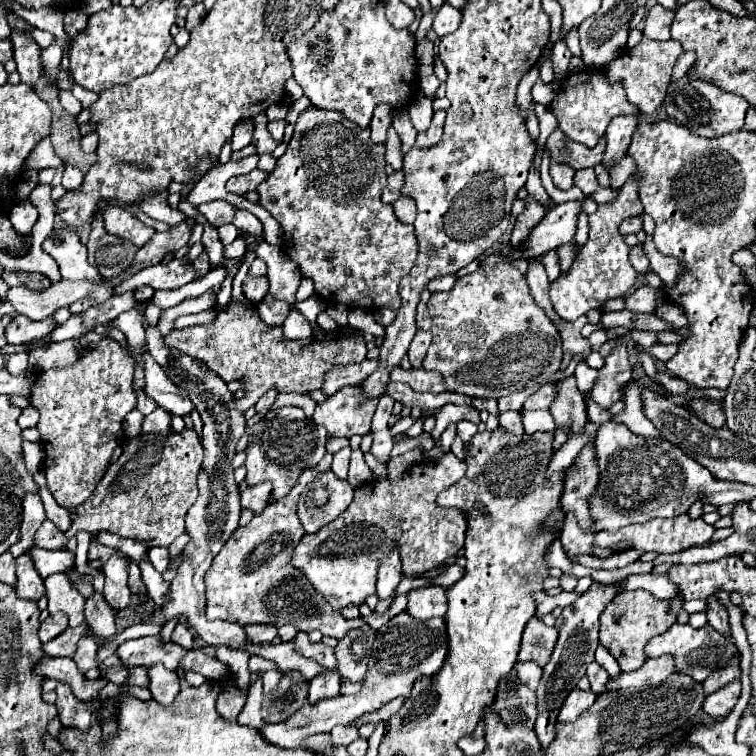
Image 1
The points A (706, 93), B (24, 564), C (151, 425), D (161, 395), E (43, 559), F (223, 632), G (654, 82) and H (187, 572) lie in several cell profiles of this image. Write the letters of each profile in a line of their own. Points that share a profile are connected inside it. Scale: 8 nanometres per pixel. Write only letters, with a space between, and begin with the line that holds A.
A
B
C
D
E
F H
G

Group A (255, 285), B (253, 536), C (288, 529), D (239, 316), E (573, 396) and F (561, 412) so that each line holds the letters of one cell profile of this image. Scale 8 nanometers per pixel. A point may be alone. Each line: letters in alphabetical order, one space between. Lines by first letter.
A
B C
D
E F

